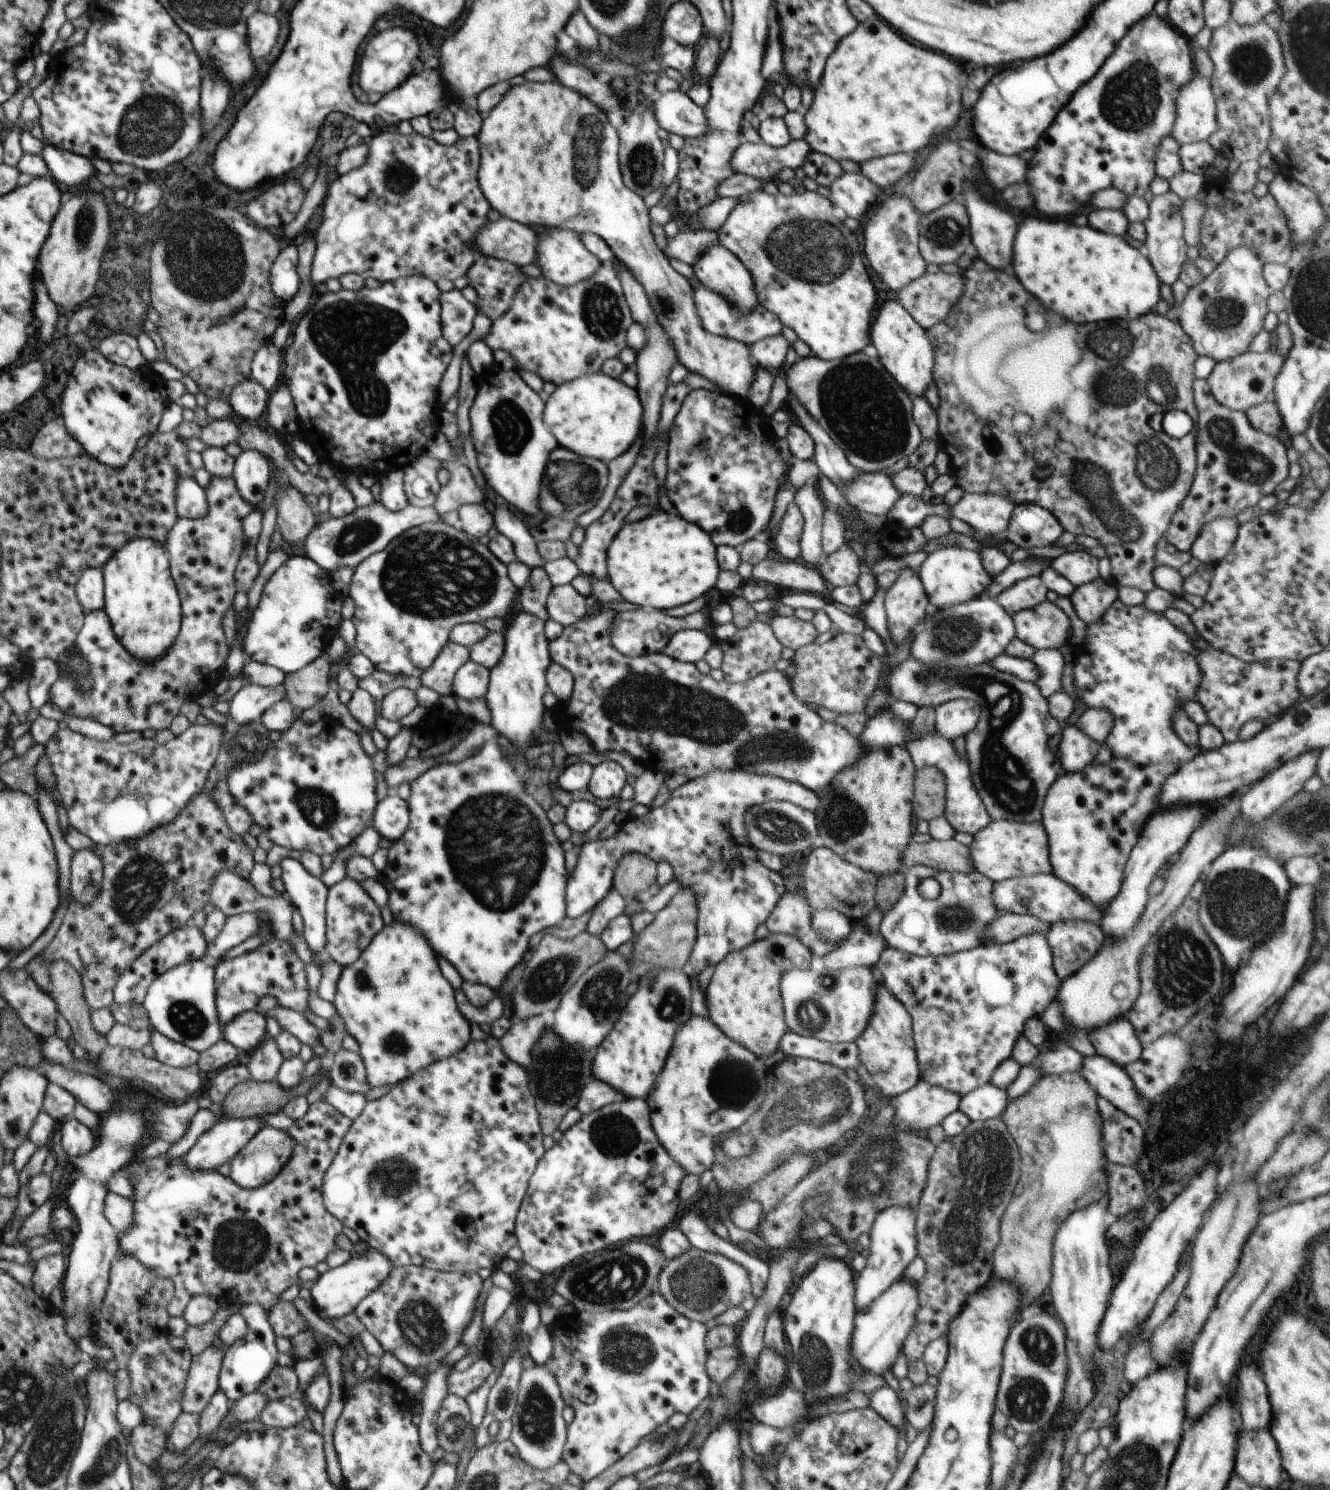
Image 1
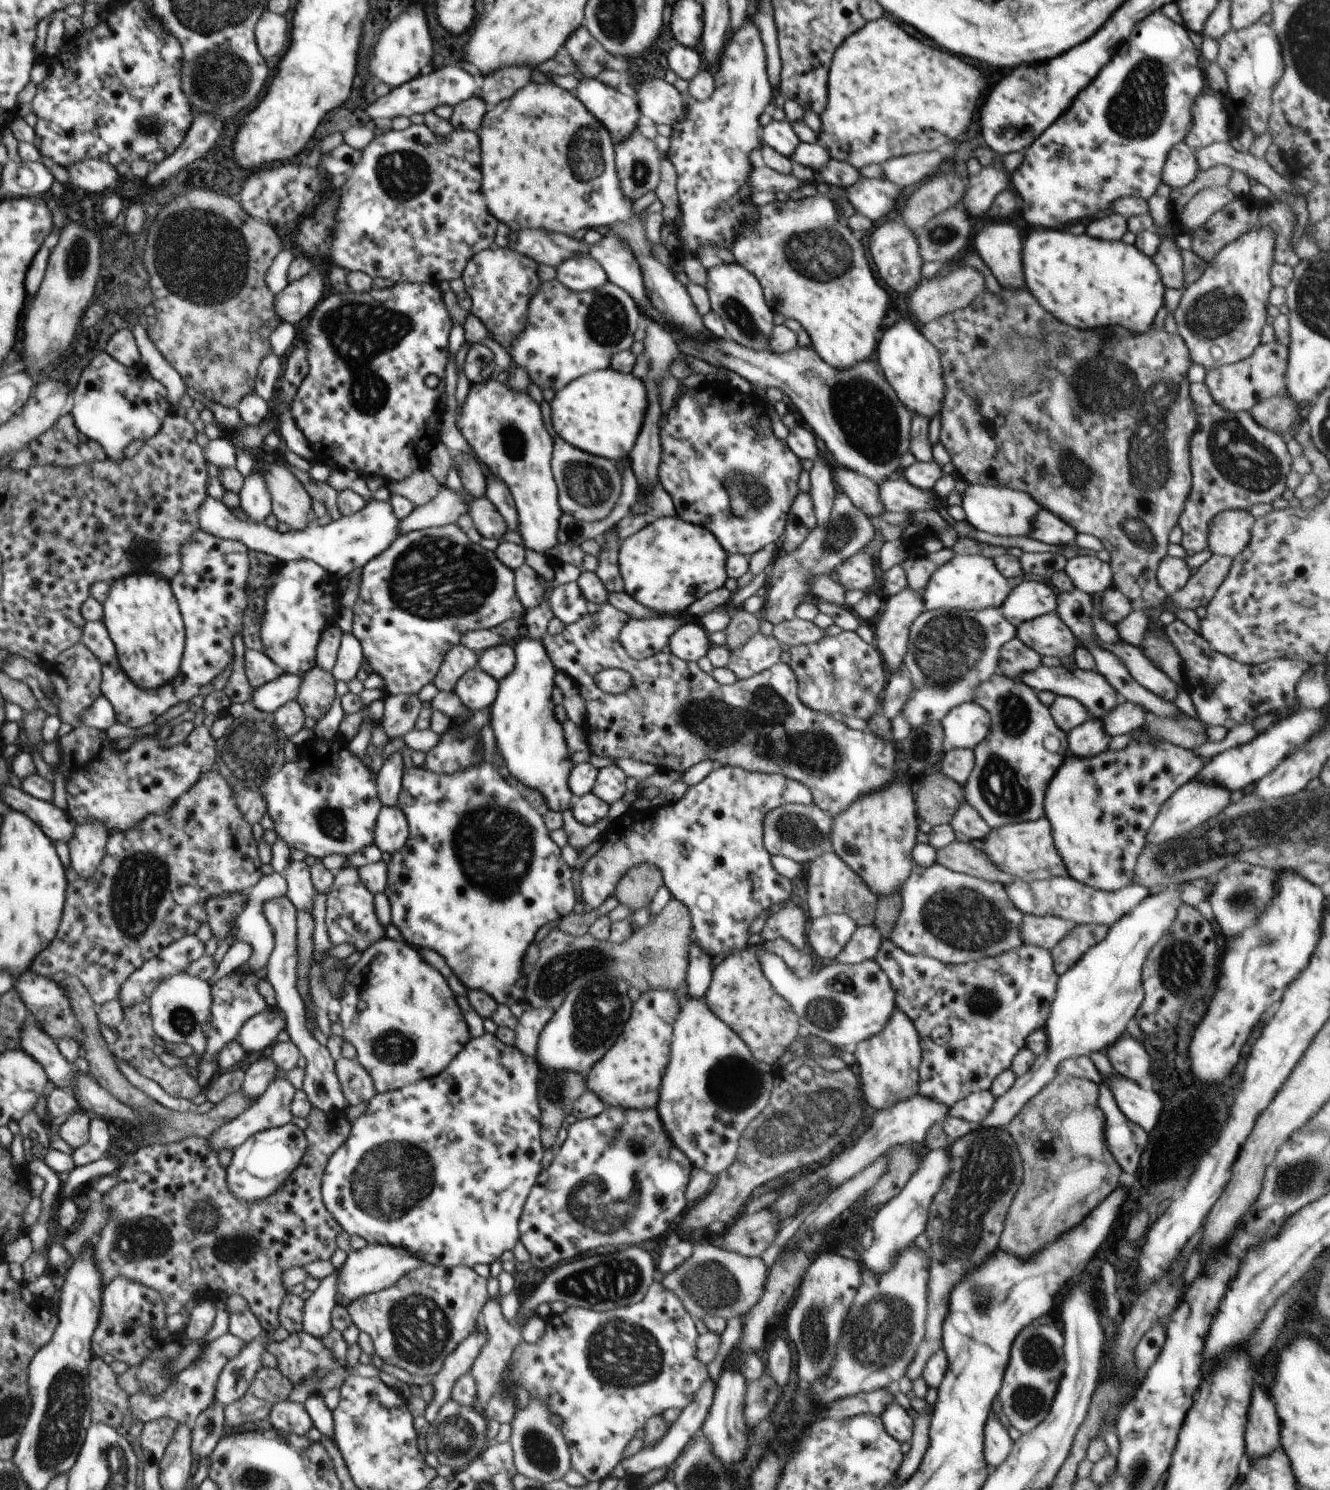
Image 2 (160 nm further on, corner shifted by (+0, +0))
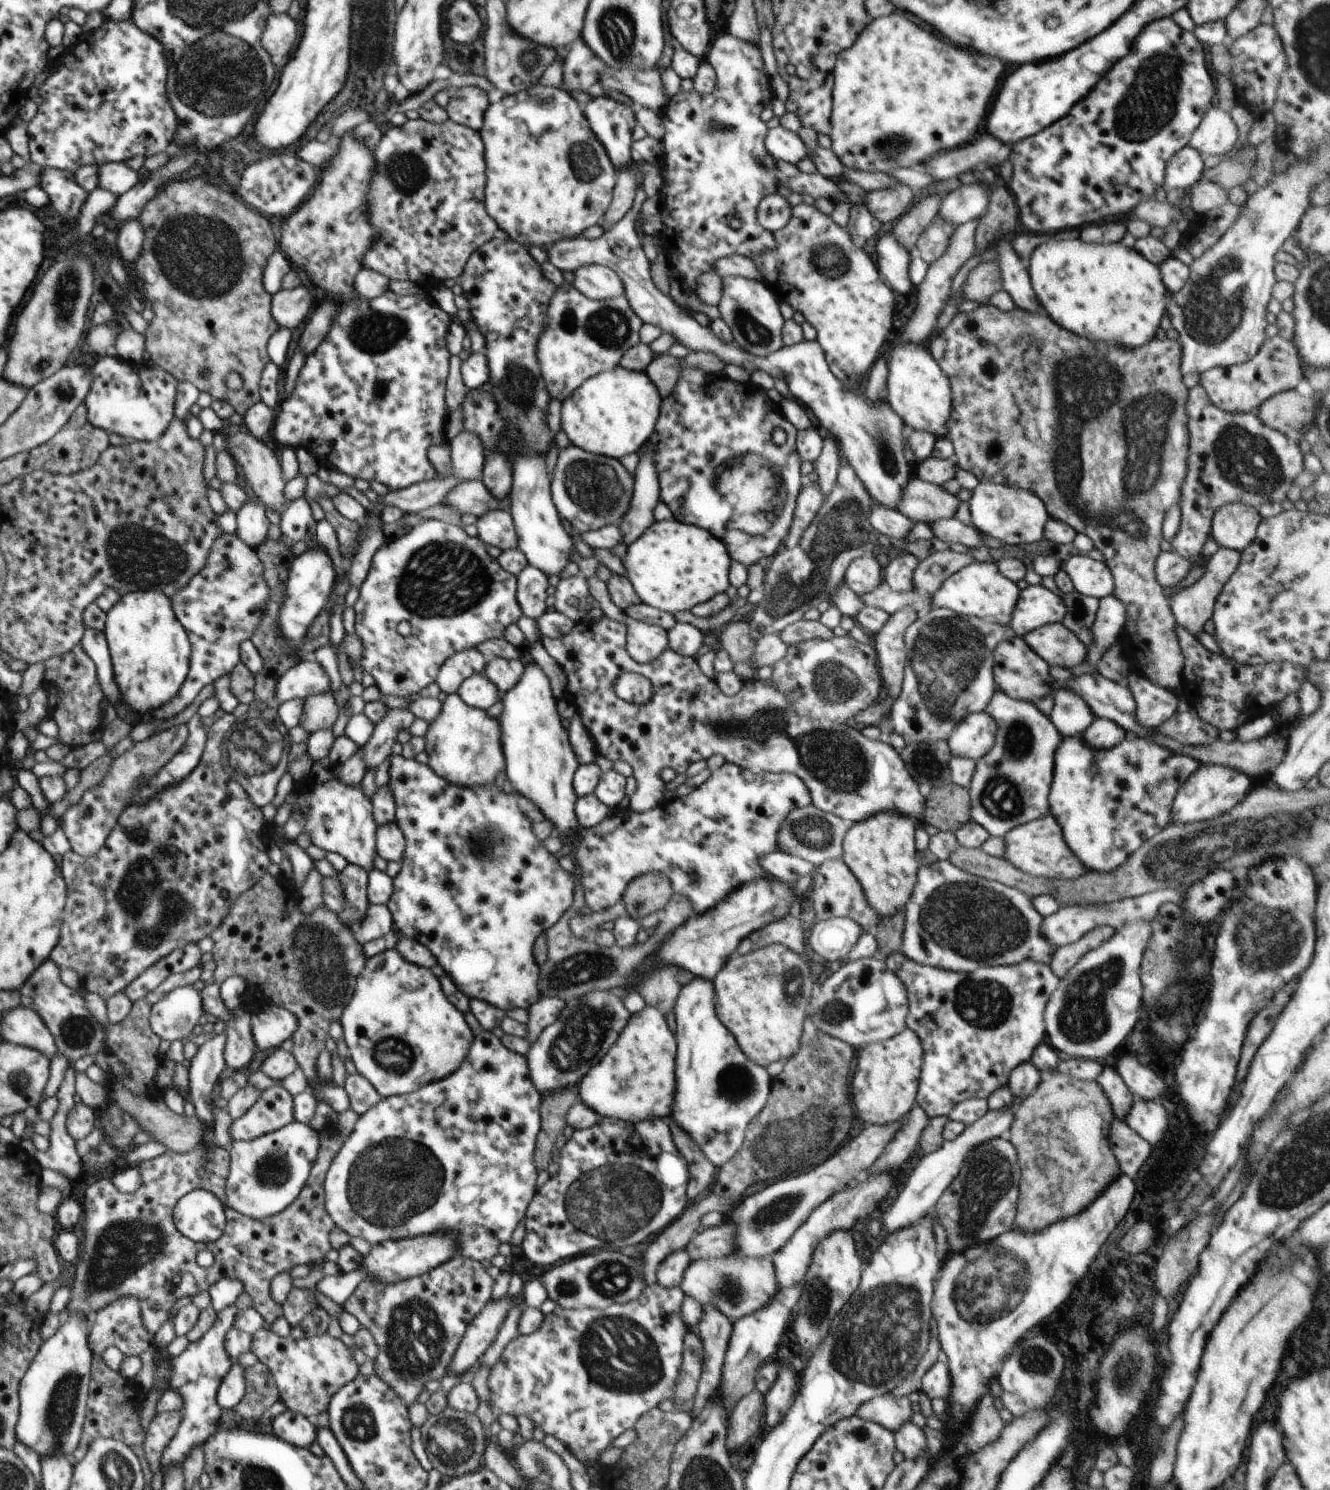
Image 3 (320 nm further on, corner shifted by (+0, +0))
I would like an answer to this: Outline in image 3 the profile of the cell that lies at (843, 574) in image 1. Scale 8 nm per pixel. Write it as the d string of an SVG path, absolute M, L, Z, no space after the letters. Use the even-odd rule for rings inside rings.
M866 554L852 561L847 568L843 582L859 596L871 593L883 582L882 568L875 555Z

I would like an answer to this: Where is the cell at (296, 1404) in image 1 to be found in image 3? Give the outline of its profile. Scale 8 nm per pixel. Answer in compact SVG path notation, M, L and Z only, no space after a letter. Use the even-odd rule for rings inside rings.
M287 1410L274 1418L272 1423L273 1434L294 1446L308 1449L317 1439L318 1428L315 1422L301 1414L290 1413Z

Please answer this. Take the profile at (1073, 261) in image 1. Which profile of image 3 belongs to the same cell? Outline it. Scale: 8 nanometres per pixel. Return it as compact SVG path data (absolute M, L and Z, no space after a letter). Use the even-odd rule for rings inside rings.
M1050 240L1044 242L1031 254L1028 268L1031 283L1042 310L1062 328L1090 340L1100 340L1116 346L1138 349L1155 338L1160 320L1167 311L1166 285L1158 265L1152 264L1136 250L1121 243L1087 243L1074 240Z

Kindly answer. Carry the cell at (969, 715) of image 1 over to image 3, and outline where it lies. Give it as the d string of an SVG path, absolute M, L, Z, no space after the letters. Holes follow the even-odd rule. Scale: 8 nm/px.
M985 710L967 715L947 738L954 757L978 761L993 747L997 722Z

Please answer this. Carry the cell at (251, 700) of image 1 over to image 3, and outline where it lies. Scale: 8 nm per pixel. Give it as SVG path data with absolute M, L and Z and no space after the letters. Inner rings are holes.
M311 658L293 664L276 682L276 696L281 702L330 693L330 677L321 664Z

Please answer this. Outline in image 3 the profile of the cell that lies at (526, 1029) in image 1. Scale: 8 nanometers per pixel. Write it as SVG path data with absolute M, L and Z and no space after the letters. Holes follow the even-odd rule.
M540 997L529 1008L529 1020L527 1022L528 1040L534 1042L540 1033L560 1016L566 1002L556 997Z

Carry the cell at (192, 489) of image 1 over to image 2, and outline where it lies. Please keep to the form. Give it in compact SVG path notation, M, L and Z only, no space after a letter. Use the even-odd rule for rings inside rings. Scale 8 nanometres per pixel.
M208 496L200 505L197 517L200 530L212 537L243 542L250 551L274 555L284 564L300 559L313 560L337 579L348 577L352 571L360 572L367 562L384 552L390 543L400 536L397 527L399 520L393 513L392 505L389 501L376 499L368 501L360 512L342 516L325 526L320 526L317 519L312 519L302 530L291 530L287 533L280 533L277 529L268 527L266 523L240 521L222 501Z

